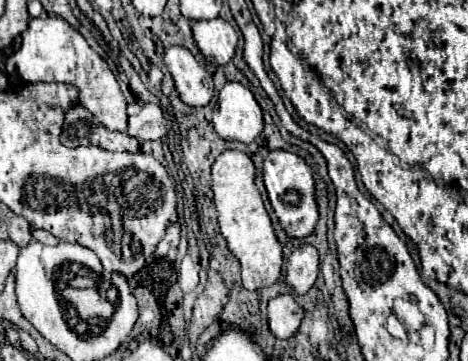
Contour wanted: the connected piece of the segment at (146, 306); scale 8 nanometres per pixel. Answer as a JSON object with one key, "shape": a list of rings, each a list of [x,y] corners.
{"shape":[[[136,287],[134,297],[138,301],[139,316],[133,328],[136,328],[138,335],[142,334],[142,331],[146,331],[153,338],[156,338],[162,320],[161,307],[146,287]]]}

